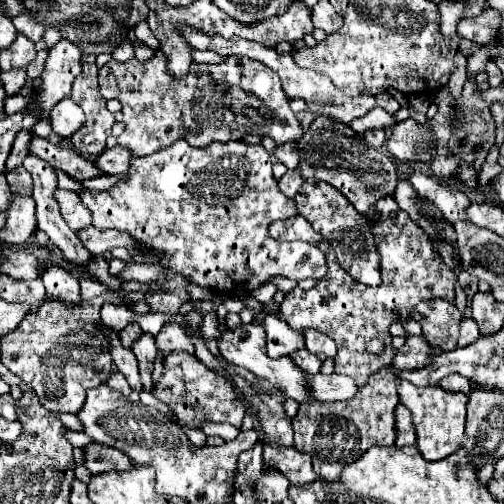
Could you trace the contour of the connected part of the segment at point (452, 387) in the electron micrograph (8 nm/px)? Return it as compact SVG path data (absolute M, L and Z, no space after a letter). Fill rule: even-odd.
M451 374L447 378L443 378L439 382L439 386L443 390L449 390L449 392L463 392L463 394L469 394L471 392L471 382L459 374Z

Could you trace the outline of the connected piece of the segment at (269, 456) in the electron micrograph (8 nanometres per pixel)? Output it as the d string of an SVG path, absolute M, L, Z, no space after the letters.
M265 446L263 448L263 462L269 468L279 470L283 476L289 478L291 484L307 484L319 478L313 472L311 456L299 452L293 446Z

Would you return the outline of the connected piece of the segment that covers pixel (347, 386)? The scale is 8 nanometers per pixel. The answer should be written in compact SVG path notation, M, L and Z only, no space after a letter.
M315 374L311 378L311 390L315 390L315 396L319 402L337 402L337 400L351 400L359 388L351 376L343 374Z

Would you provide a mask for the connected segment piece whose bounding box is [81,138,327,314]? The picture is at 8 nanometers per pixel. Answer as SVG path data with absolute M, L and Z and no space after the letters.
M181 138L169 148L163 148L151 156L133 158L131 170L117 186L109 190L83 190L81 202L91 210L93 226L97 230L119 228L129 232L151 250L165 252L161 264L169 266L175 276L169 278L165 290L149 294L147 304L151 312L177 314L179 306L189 300L183 276L189 276L199 286L213 288L227 296L243 296L253 292L275 274L297 282L305 278L321 280L327 276L327 260L319 248L307 242L277 242L269 236L267 226L271 222L297 214L295 202L281 194L271 166L271 154L259 144L245 144L239 140L211 142L205 148L195 148Z

